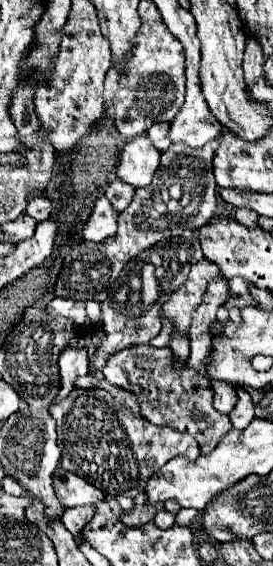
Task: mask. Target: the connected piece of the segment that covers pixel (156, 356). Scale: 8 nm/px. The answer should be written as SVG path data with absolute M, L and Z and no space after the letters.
M150 344L124 348L108 360L102 372L110 384L120 386L136 396L142 418L156 426L168 426L192 434L204 454L210 454L232 428L228 416L220 414L212 406L212 384L190 368L186 360L180 364L180 368L172 366L172 350L168 348L154 348Z

